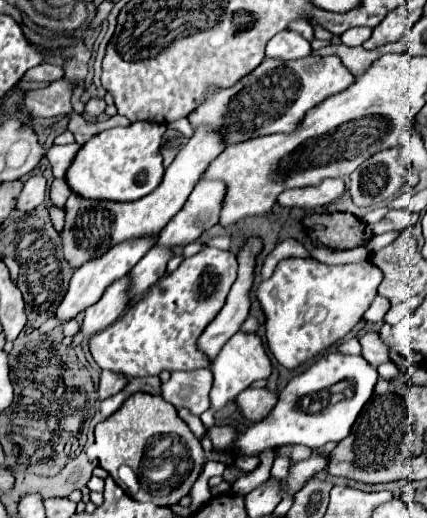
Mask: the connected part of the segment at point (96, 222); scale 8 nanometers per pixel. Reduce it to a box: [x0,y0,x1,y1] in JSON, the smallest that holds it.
[61,126,225,268]

